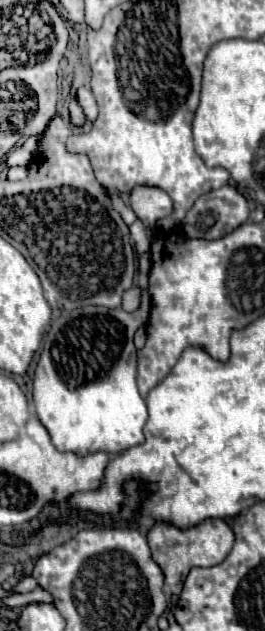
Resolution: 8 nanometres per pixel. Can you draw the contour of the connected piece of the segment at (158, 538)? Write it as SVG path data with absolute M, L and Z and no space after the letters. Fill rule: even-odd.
M209 518L209 520L203 520L201 524L189 528L189 530L179 530L171 524L155 524L149 530L147 540L149 540L153 560L161 566L161 570L165 574L165 588L163 588L165 594L167 596L173 596L173 594L179 596L181 588L183 588L183 580L191 568L217 566L227 558L227 554L233 548L235 534L225 520Z

